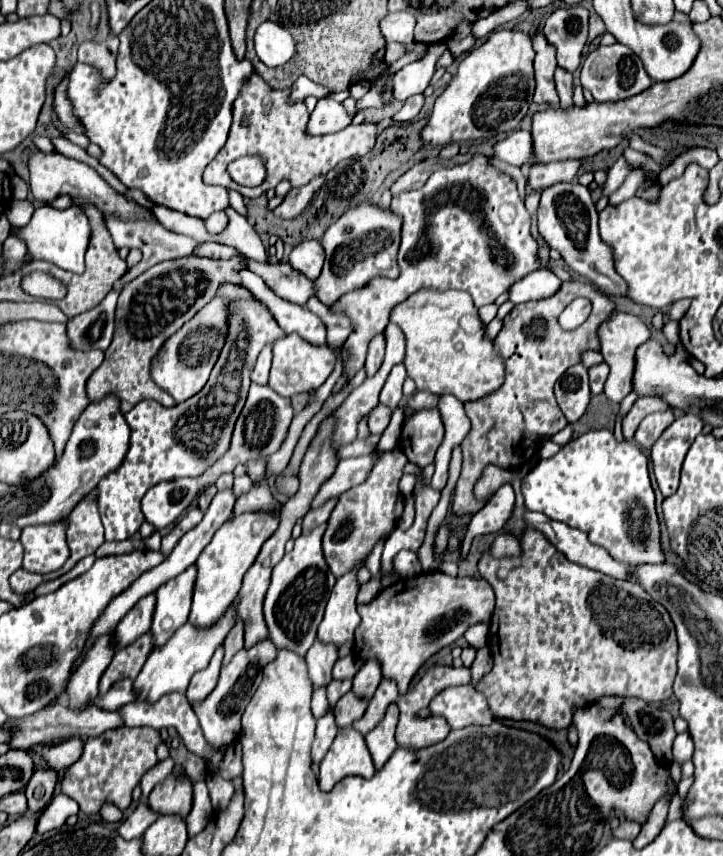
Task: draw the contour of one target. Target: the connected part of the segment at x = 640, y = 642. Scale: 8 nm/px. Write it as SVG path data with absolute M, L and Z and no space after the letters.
M533 528L525 530L525 536L521 538L521 546L523 546L523 556L519 556L519 558L499 558L497 560L497 558L491 558L489 552L485 552L483 558L479 560L479 572L493 586L495 596L497 596L497 606L495 606L495 612L491 618L491 636L489 636L493 670L475 686L481 694L485 694L491 712L497 718L533 720L533 722L541 722L549 728L559 730L559 728L567 728L571 724L571 712L575 706L593 704L599 696L635 696L649 704L667 700L673 694L673 680L677 676L677 654L679 654L679 642L677 642L675 626L673 626L669 612L659 602L651 600L651 596L637 582L617 580L603 572L583 568L575 562L565 560L565 556L553 544L549 544L549 540L541 532L537 532Z

